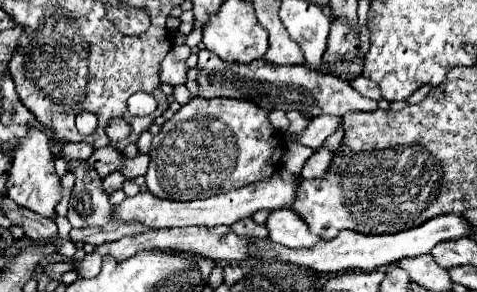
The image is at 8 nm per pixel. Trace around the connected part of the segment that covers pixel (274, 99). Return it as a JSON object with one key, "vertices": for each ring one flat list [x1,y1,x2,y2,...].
{"vertices":[[201,49,197,57,199,57,197,83,201,89,199,97,237,97,237,99,255,101,257,105,269,111,297,109,297,111,307,111,313,117,323,115,323,113,343,117,347,111,377,111,379,109,377,101,371,101,359,95,349,83,321,71,313,71,299,65,279,67,263,59,251,61,251,63,229,63,229,61,219,59,215,53,207,49]]}

